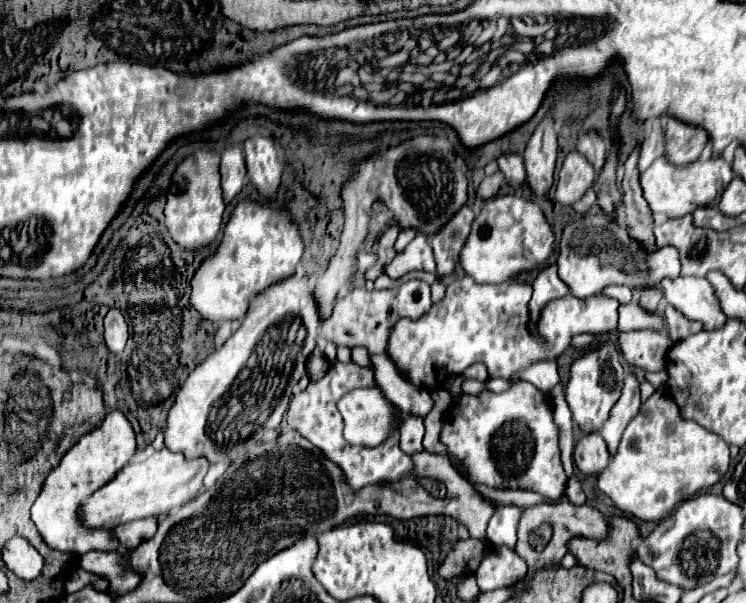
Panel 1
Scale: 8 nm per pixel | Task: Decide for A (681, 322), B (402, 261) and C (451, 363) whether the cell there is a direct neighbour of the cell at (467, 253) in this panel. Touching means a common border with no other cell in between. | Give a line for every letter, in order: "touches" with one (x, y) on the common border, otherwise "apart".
A: apart
B: apart
C: touches (489, 283)

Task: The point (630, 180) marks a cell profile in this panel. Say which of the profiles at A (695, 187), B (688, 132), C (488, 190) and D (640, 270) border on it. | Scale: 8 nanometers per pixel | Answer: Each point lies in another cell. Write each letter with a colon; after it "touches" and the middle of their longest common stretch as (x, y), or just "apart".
A: touches (643, 195)
B: apart
C: apart
D: touches (640, 245)

